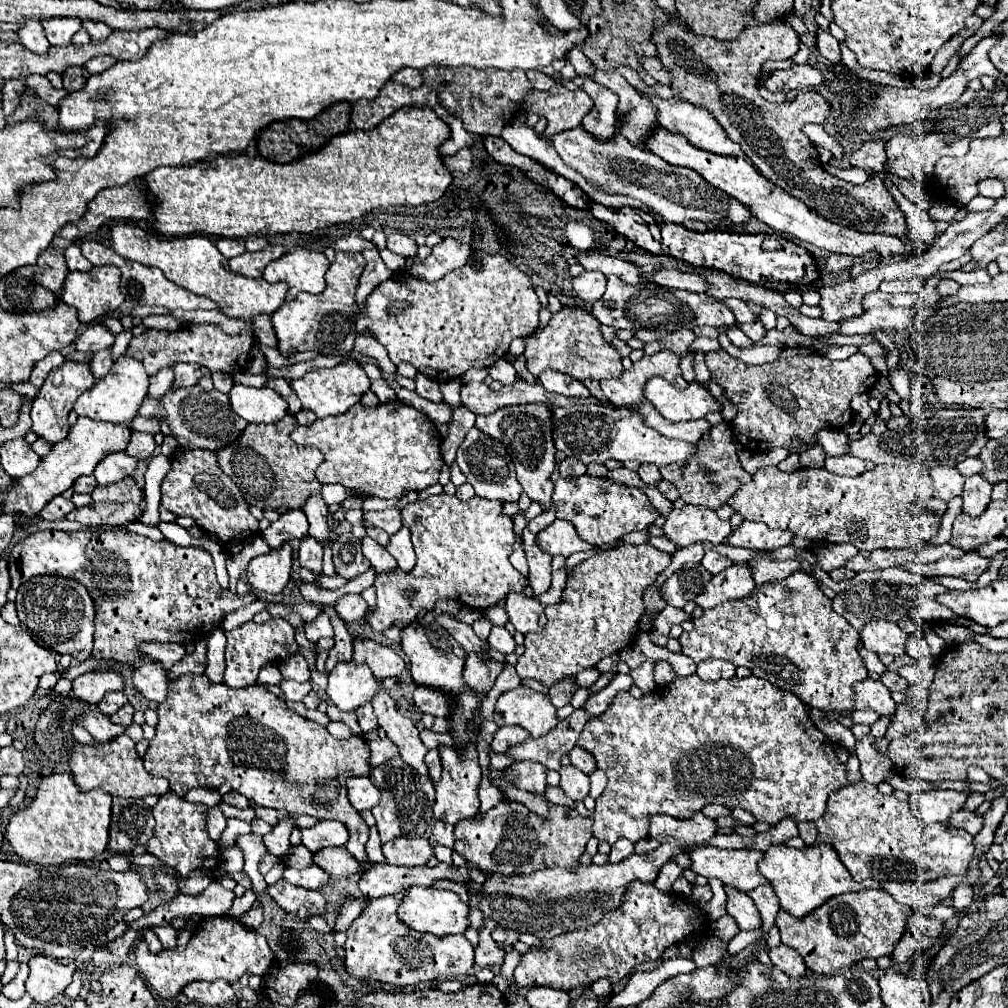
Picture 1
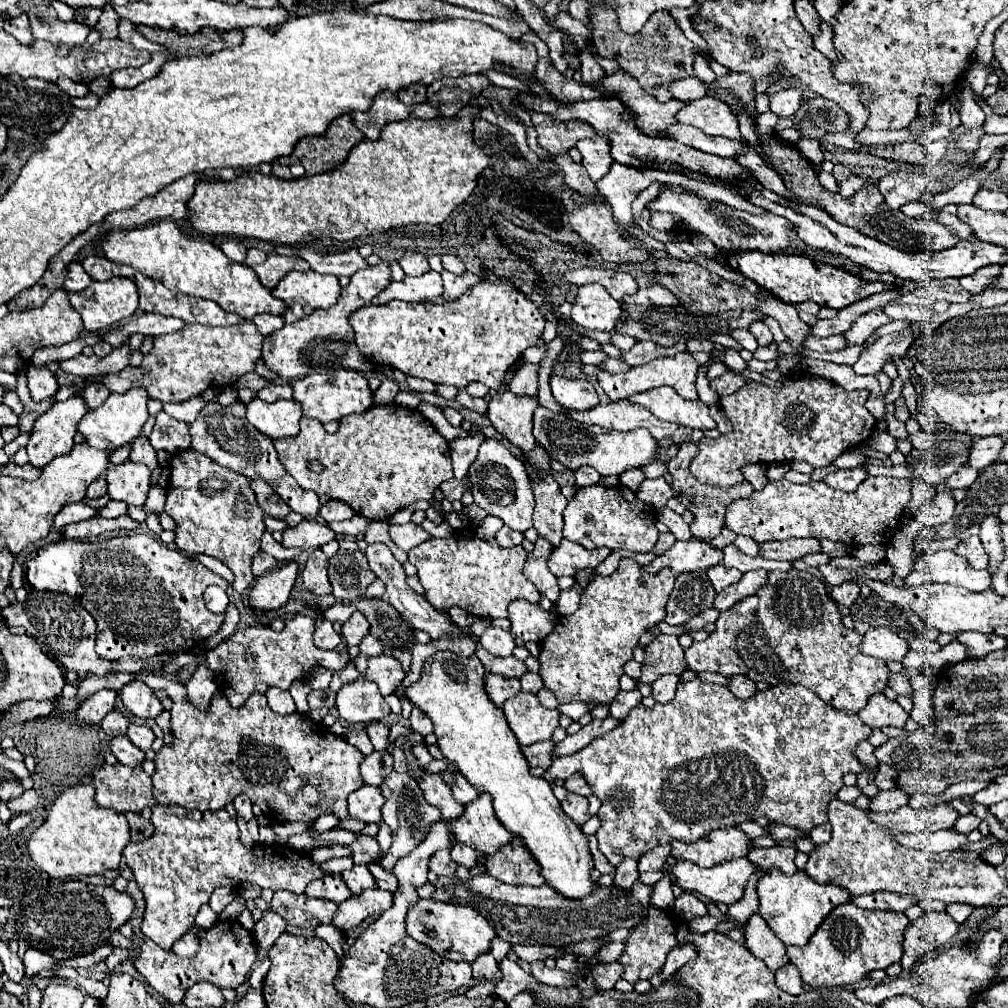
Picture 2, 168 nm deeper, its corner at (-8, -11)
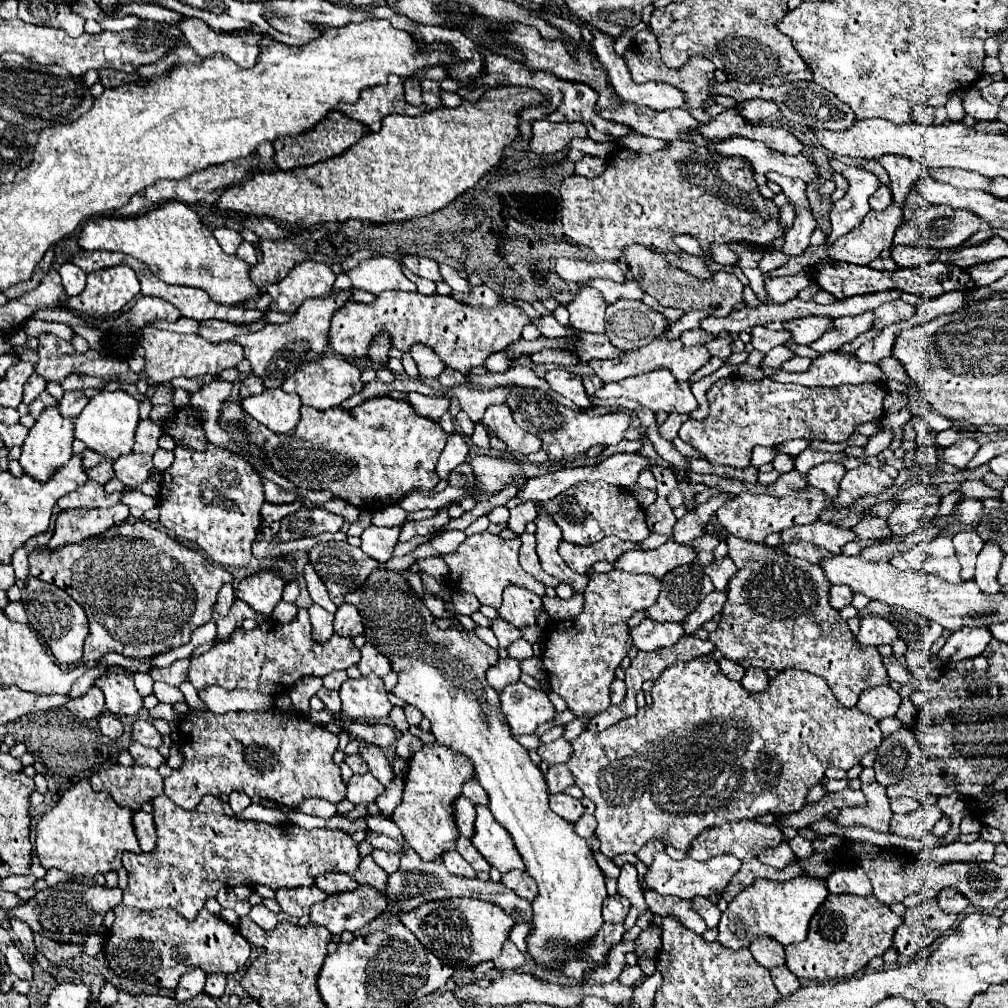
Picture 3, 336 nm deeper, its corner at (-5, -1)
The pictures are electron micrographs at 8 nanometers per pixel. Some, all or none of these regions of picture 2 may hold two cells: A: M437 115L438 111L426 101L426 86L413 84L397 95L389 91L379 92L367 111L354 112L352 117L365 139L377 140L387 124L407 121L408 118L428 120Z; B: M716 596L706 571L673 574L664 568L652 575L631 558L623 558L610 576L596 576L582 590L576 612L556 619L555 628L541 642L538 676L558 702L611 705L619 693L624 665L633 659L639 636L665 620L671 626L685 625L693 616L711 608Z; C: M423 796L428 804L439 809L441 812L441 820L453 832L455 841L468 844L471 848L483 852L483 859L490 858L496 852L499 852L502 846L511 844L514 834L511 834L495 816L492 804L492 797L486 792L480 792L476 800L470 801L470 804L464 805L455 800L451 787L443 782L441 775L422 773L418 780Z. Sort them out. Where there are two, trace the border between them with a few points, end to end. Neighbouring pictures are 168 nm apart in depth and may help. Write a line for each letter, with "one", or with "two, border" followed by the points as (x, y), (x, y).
A: two, border (397, 95), (409, 106), (423, 100), (425, 101)
B: two, border (676, 575), (673, 588), (668, 595), (665, 605), (664, 619)
C: two, border (464, 805), (462, 813), (451, 822), (451, 829)

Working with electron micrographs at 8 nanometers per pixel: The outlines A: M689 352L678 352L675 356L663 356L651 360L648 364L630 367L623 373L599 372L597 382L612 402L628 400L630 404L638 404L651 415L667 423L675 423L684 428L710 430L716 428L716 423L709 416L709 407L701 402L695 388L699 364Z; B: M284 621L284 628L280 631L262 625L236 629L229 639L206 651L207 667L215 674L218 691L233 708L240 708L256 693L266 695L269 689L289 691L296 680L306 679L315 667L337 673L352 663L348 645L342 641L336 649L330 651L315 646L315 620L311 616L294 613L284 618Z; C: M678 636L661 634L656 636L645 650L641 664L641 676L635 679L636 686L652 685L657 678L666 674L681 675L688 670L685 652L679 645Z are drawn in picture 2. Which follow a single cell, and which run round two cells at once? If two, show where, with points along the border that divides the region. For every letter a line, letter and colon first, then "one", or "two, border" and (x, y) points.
A: two, border (625, 399), (658, 385), (670, 385), (683, 397), (698, 399)
B: one
C: one

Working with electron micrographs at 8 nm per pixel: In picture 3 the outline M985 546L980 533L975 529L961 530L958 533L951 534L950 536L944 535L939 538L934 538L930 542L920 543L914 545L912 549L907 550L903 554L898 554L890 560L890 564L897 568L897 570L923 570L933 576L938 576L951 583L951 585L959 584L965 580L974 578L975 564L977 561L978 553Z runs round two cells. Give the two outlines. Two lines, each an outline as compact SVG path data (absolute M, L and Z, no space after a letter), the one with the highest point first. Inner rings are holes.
M963 529L958 533L951 534L950 537L953 548L955 548L955 554L960 561L963 581L973 579L978 553L985 546L980 533L976 532L975 529Z
M949 535L914 545L907 552L894 556L889 563L901 571L923 570L946 580L951 585L963 582L960 561Z

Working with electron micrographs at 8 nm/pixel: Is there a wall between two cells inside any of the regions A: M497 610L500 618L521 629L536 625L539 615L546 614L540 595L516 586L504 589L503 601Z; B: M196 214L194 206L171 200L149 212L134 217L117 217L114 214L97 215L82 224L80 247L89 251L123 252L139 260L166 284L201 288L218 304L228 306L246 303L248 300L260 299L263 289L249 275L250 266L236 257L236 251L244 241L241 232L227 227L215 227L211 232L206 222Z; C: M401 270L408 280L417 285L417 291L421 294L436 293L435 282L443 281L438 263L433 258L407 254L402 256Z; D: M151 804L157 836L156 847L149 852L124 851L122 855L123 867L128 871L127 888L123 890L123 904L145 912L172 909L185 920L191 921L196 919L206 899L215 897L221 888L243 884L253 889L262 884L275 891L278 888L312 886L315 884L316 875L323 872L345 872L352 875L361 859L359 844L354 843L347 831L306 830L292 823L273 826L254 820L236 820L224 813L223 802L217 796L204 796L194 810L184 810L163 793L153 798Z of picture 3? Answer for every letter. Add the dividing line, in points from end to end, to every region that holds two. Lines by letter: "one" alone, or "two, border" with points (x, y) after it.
A: one
B: two, border (212, 232), (220, 247), (227, 253), (234, 255)
C: two, border (401, 265), (405, 265), (414, 274), (426, 277), (434, 283)
D: one

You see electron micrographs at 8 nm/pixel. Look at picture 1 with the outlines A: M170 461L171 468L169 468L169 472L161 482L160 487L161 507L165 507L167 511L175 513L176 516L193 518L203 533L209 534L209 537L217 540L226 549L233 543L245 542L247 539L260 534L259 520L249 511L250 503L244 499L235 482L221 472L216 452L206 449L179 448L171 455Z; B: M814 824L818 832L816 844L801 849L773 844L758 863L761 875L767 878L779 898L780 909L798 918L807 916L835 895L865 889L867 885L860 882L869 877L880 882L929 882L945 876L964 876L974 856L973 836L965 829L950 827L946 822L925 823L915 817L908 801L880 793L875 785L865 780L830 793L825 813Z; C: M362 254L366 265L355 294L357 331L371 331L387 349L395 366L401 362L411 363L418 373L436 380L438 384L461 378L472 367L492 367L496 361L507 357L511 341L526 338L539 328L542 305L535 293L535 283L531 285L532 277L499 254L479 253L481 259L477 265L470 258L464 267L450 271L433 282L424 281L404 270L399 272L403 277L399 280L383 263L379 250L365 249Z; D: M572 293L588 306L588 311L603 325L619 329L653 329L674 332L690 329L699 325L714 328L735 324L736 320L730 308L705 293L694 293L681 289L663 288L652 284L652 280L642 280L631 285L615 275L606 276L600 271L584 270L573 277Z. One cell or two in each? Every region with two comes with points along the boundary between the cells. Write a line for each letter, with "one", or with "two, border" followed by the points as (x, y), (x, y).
A: one
B: two, border (816, 844), (818, 842), (829, 843), (846, 870), (859, 882)
C: two, border (393, 276), (381, 282), (366, 297), (363, 308), (358, 310)
D: two, border (607, 276), (605, 290), (593, 303), (587, 305)

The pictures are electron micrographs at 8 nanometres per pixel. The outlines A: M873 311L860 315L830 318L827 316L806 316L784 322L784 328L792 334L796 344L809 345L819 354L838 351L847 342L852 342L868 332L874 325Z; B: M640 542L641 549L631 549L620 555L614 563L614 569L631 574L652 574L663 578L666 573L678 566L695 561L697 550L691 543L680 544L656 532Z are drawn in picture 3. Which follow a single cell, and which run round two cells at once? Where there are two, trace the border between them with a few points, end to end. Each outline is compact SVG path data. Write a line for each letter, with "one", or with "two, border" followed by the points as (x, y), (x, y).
A: two, border (834, 319), (831, 327), (809, 345)
B: two, border (669, 539), (653, 549), (641, 549)

